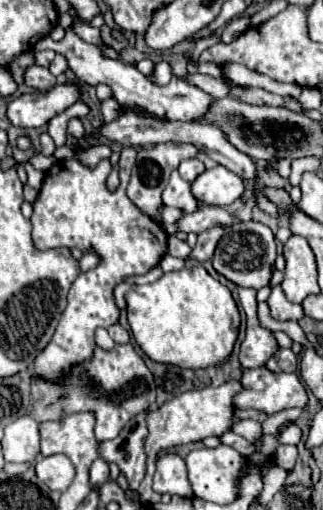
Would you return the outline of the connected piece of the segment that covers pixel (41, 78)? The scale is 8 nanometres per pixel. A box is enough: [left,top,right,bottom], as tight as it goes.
[23,65,55,91]

